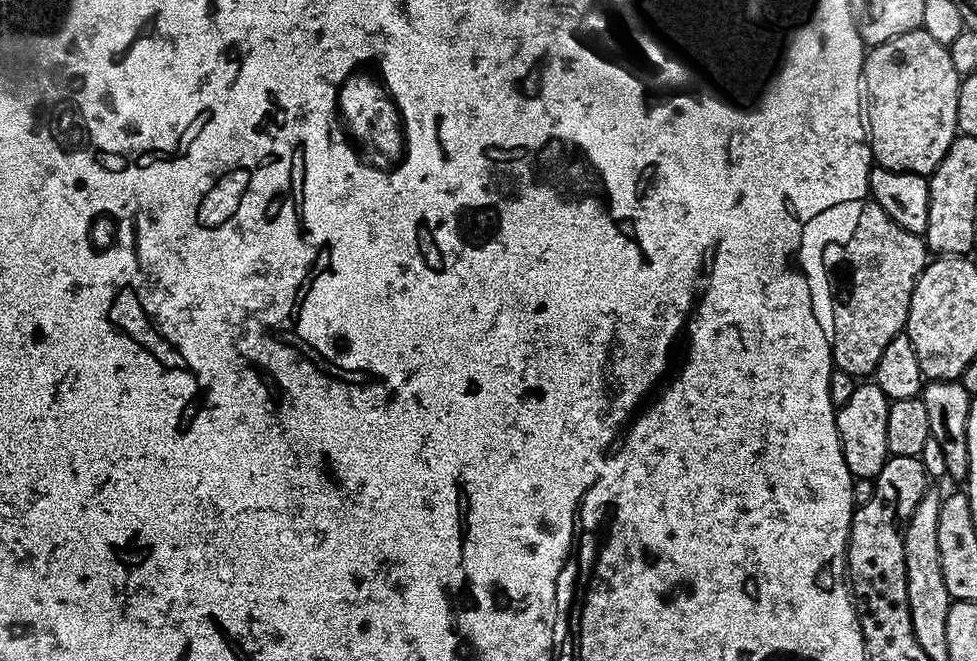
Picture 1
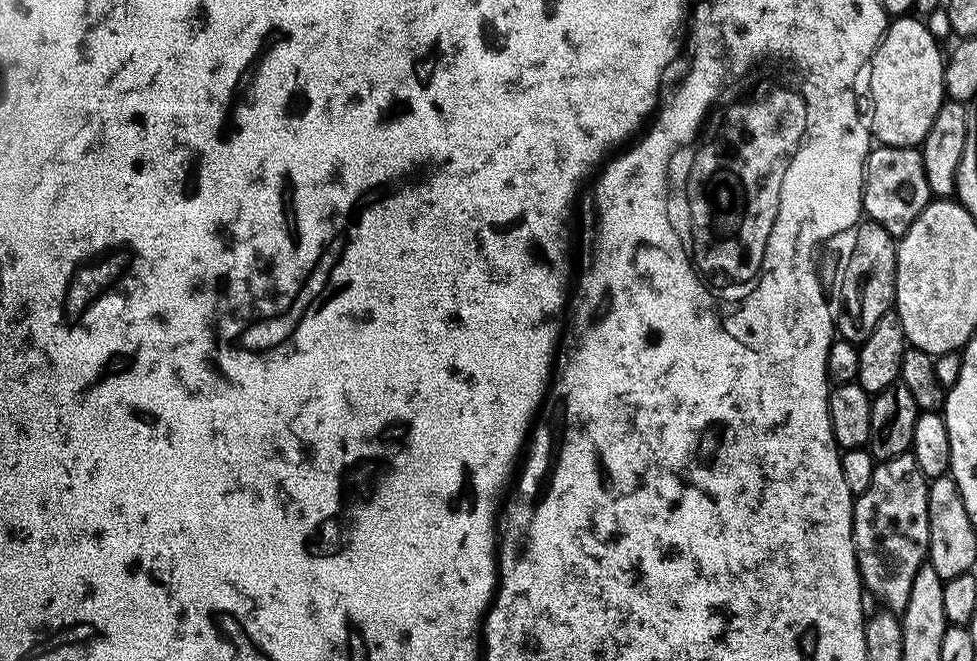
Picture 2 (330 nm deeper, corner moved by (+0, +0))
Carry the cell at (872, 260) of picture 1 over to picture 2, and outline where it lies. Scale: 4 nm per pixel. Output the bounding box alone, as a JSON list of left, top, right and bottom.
[834,218,897,345]

